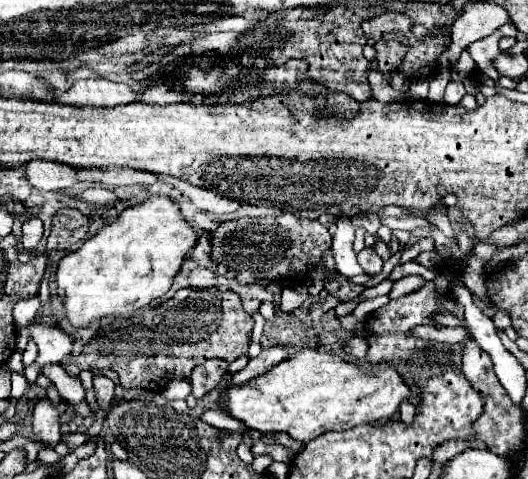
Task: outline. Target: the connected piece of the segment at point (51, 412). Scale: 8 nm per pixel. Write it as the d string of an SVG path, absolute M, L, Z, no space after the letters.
M43 398L33 408L33 434L47 446L55 446L61 442L59 432L59 416L69 408L69 402L61 398L61 404L53 404L51 400Z

